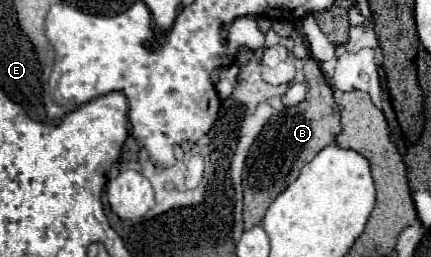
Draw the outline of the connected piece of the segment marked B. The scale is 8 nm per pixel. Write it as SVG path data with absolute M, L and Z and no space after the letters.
M308 57L304 59L304 75L308 83L308 93L302 103L292 109L284 109L282 113L272 117L254 145L250 147L246 165L244 165L244 227L250 229L260 225L268 205L288 187L288 177L298 177L300 169L324 147L332 145L340 133L340 111L336 109L332 89L326 83L318 63Z

